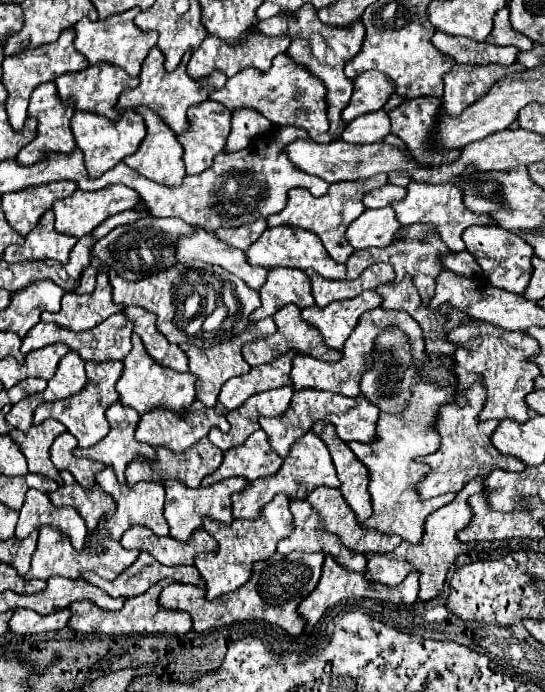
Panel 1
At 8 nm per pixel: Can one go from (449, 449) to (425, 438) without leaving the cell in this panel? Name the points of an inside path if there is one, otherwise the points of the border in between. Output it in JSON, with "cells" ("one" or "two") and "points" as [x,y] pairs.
{"cells":"two","points":[[435,421],[435,431],[438,431],[439,437],[441,437],[440,448],[434,454],[419,457]]}

